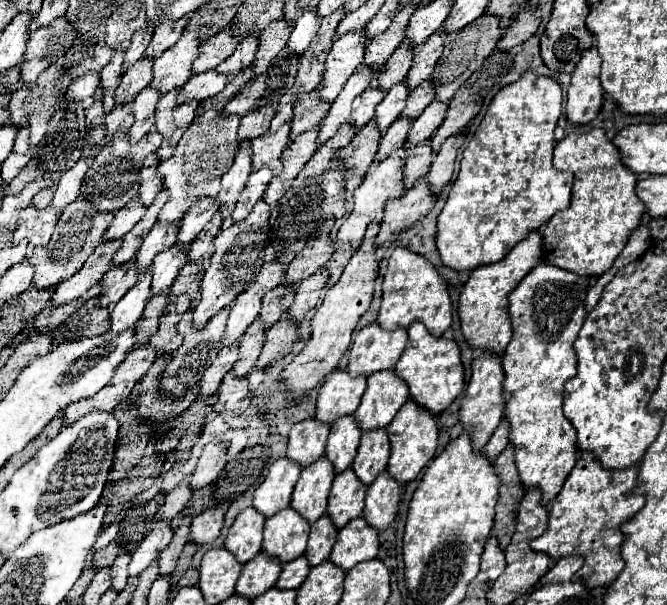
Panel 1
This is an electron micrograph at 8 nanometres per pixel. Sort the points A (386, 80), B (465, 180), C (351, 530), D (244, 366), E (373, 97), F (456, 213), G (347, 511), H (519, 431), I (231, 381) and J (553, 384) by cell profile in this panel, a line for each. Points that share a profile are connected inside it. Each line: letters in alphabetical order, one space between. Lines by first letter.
A
B F
C
D
E
G
H J
I

